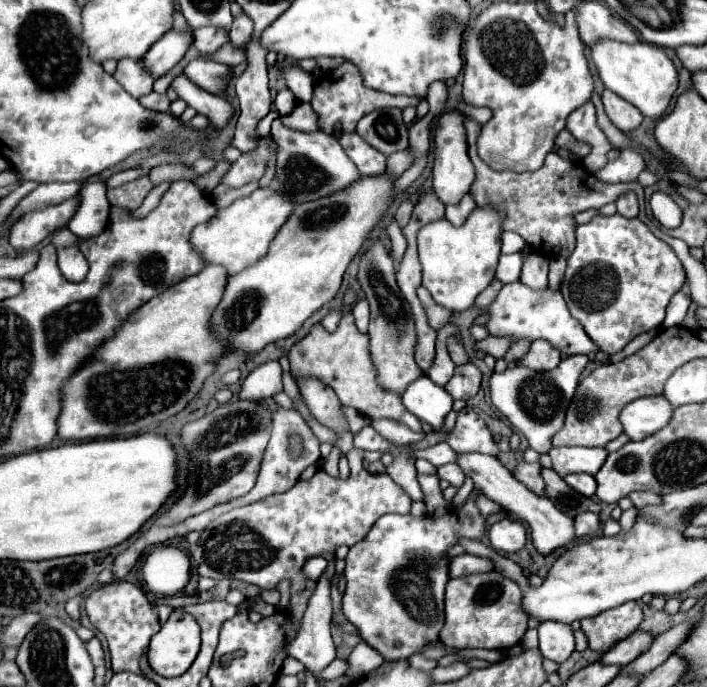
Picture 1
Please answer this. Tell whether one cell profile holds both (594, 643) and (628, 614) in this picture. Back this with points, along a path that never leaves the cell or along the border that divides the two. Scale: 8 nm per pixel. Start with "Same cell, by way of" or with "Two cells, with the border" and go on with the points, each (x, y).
Same cell, by way of (600, 622), (608, 614)

